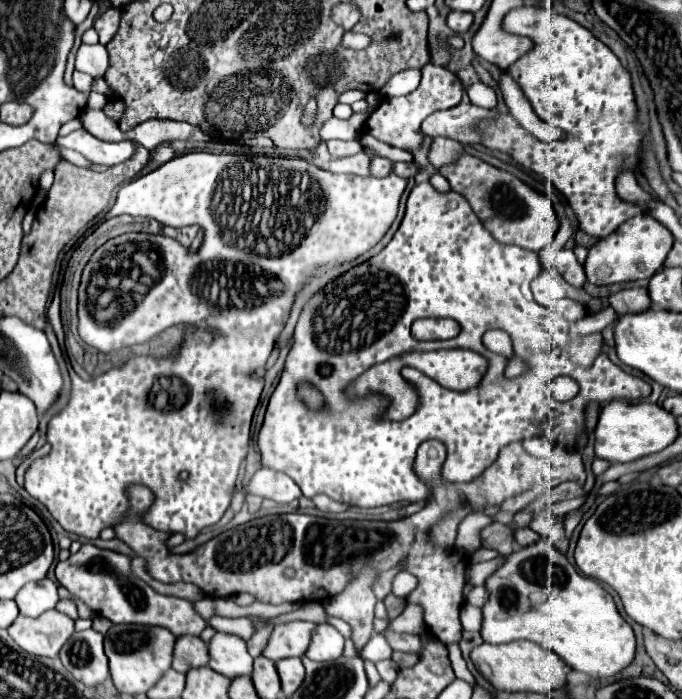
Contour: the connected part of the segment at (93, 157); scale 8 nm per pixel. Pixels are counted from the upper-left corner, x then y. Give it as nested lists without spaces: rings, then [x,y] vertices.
[[[86,132],[84,144],[78,140],[78,150],[92,162],[92,164],[102,164],[102,166],[116,166],[136,152],[136,142],[102,142],[94,138],[92,134]]]

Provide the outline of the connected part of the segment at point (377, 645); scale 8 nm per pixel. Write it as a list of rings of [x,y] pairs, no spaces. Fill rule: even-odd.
[[[374,634],[370,638],[370,642],[368,642],[368,646],[362,650],[362,658],[364,660],[372,660],[372,662],[390,660],[390,656],[392,656],[392,648],[386,642],[386,638],[380,636],[380,634]]]

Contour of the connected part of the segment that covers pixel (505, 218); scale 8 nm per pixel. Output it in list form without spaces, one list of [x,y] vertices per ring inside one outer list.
[[[462,154],[458,164],[442,166],[440,174],[450,182],[452,190],[466,196],[472,210],[480,216],[486,230],[498,242],[516,244],[520,248],[540,252],[544,246],[548,246],[554,240],[560,228],[560,222],[558,222],[552,202],[548,200],[548,196],[532,190],[528,184],[518,180],[514,174],[494,168],[470,154]]]

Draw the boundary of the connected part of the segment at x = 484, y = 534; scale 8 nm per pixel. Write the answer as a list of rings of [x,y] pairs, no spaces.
[[[492,522],[492,524],[488,524],[486,528],[480,530],[482,546],[498,550],[500,554],[508,554],[508,552],[514,550],[512,540],[514,540],[514,532],[500,522]]]

